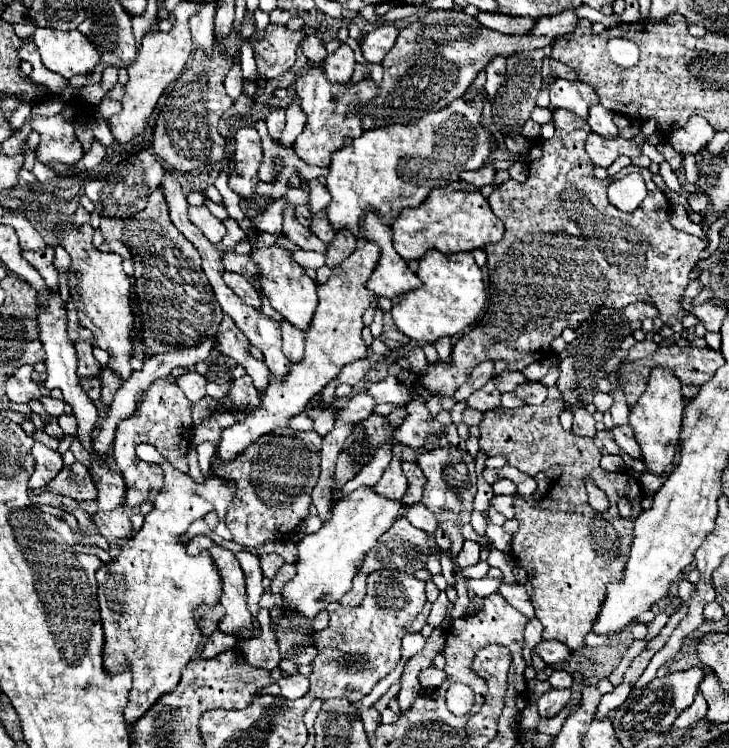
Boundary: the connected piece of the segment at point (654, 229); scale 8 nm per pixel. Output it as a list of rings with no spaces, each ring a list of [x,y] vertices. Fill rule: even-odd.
[[[555,110],[555,136],[539,142],[541,158],[529,162],[529,176],[523,184],[509,180],[495,188],[489,196],[489,204],[497,218],[505,224],[505,236],[497,244],[485,246],[489,292],[493,292],[493,322],[475,324],[469,334],[459,338],[453,346],[453,364],[429,364],[427,374],[421,376],[427,390],[453,396],[453,392],[467,382],[473,368],[485,360],[507,362],[509,372],[523,372],[527,364],[541,360],[549,354],[549,344],[565,328],[577,330],[599,308],[625,308],[633,302],[647,302],[655,306],[667,324],[681,322],[685,310],[681,308],[681,296],[689,284],[689,272],[699,260],[705,244],[701,238],[679,232],[669,222],[669,202],[655,186],[647,168],[627,166],[613,178],[597,180],[589,156],[585,156],[585,140],[591,132],[587,120],[573,116],[567,110]],[[631,172],[639,172],[647,184],[647,198],[633,212],[625,214],[609,204],[607,186],[617,178],[625,178]]]

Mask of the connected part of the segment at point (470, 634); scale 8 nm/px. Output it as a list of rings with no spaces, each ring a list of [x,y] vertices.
[[[493,592],[491,596],[487,596],[485,606],[479,612],[463,616],[459,622],[453,620],[445,632],[445,650],[443,650],[443,656],[445,656],[443,670],[447,674],[447,684],[457,682],[469,686],[475,693],[475,708],[479,708],[485,698],[487,684],[472,668],[469,668],[475,652],[487,644],[501,644],[511,650],[513,664],[517,664],[517,660],[523,660],[521,648],[523,648],[523,630],[527,622],[529,620],[519,610],[515,610],[499,592]]]

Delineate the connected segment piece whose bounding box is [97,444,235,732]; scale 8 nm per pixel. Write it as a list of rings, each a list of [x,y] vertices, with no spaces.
[[[139,444],[136,453],[145,462],[161,464],[163,461],[165,482],[141,530],[125,544],[115,560],[97,570],[99,612],[105,636],[103,666],[109,674],[123,672],[129,666],[133,674],[133,690],[125,712],[129,732],[157,698],[177,688],[183,666],[195,656],[203,638],[193,612],[201,604],[217,604],[221,596],[221,578],[211,556],[189,556],[181,534],[191,522],[211,510],[225,518],[235,496],[235,484],[215,474],[205,476],[203,484],[195,484],[189,474],[173,468],[150,444]]]

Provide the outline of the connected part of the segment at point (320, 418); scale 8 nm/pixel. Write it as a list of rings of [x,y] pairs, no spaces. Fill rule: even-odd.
[[[311,408],[307,410],[309,418],[313,420],[313,430],[319,434],[319,436],[325,436],[333,430],[333,416],[331,416],[331,410],[323,410],[323,408]]]

